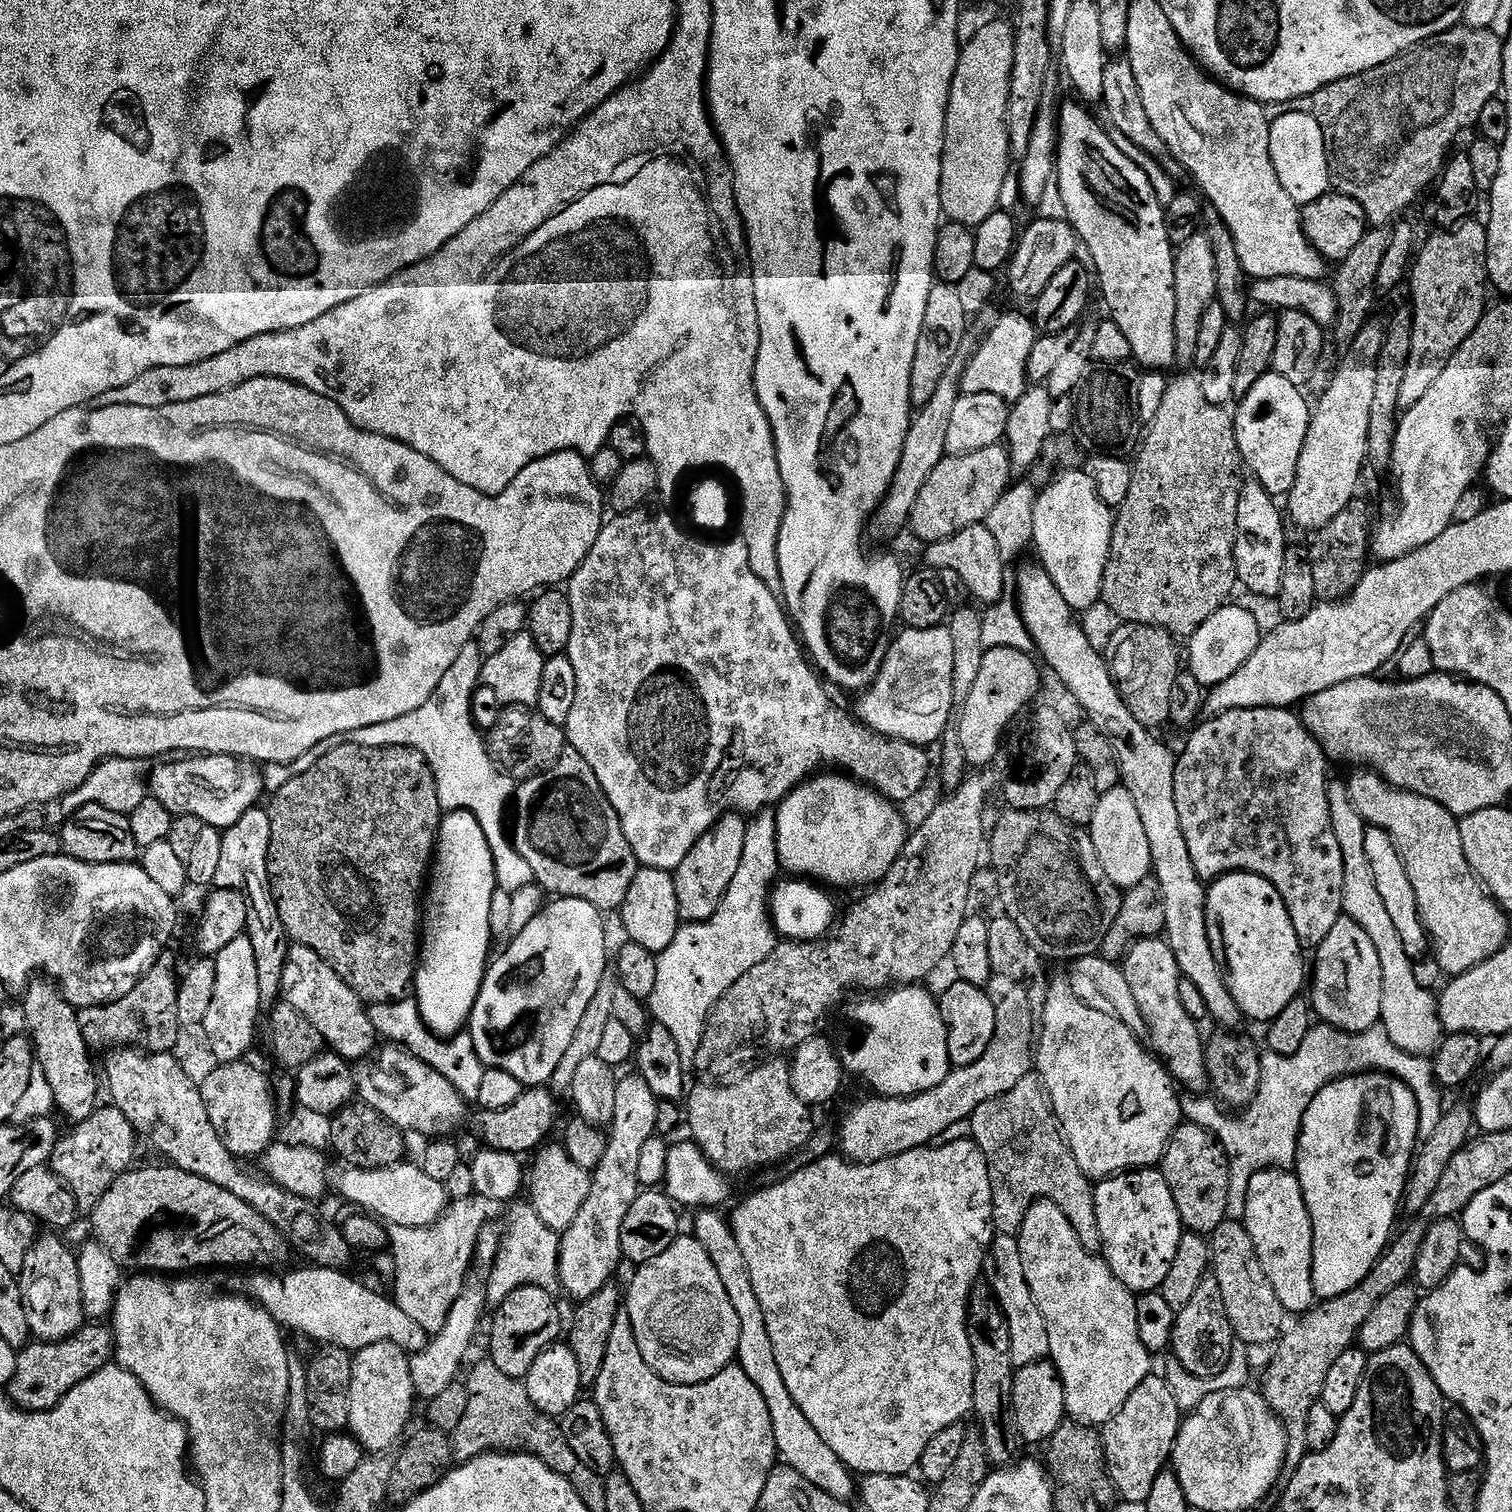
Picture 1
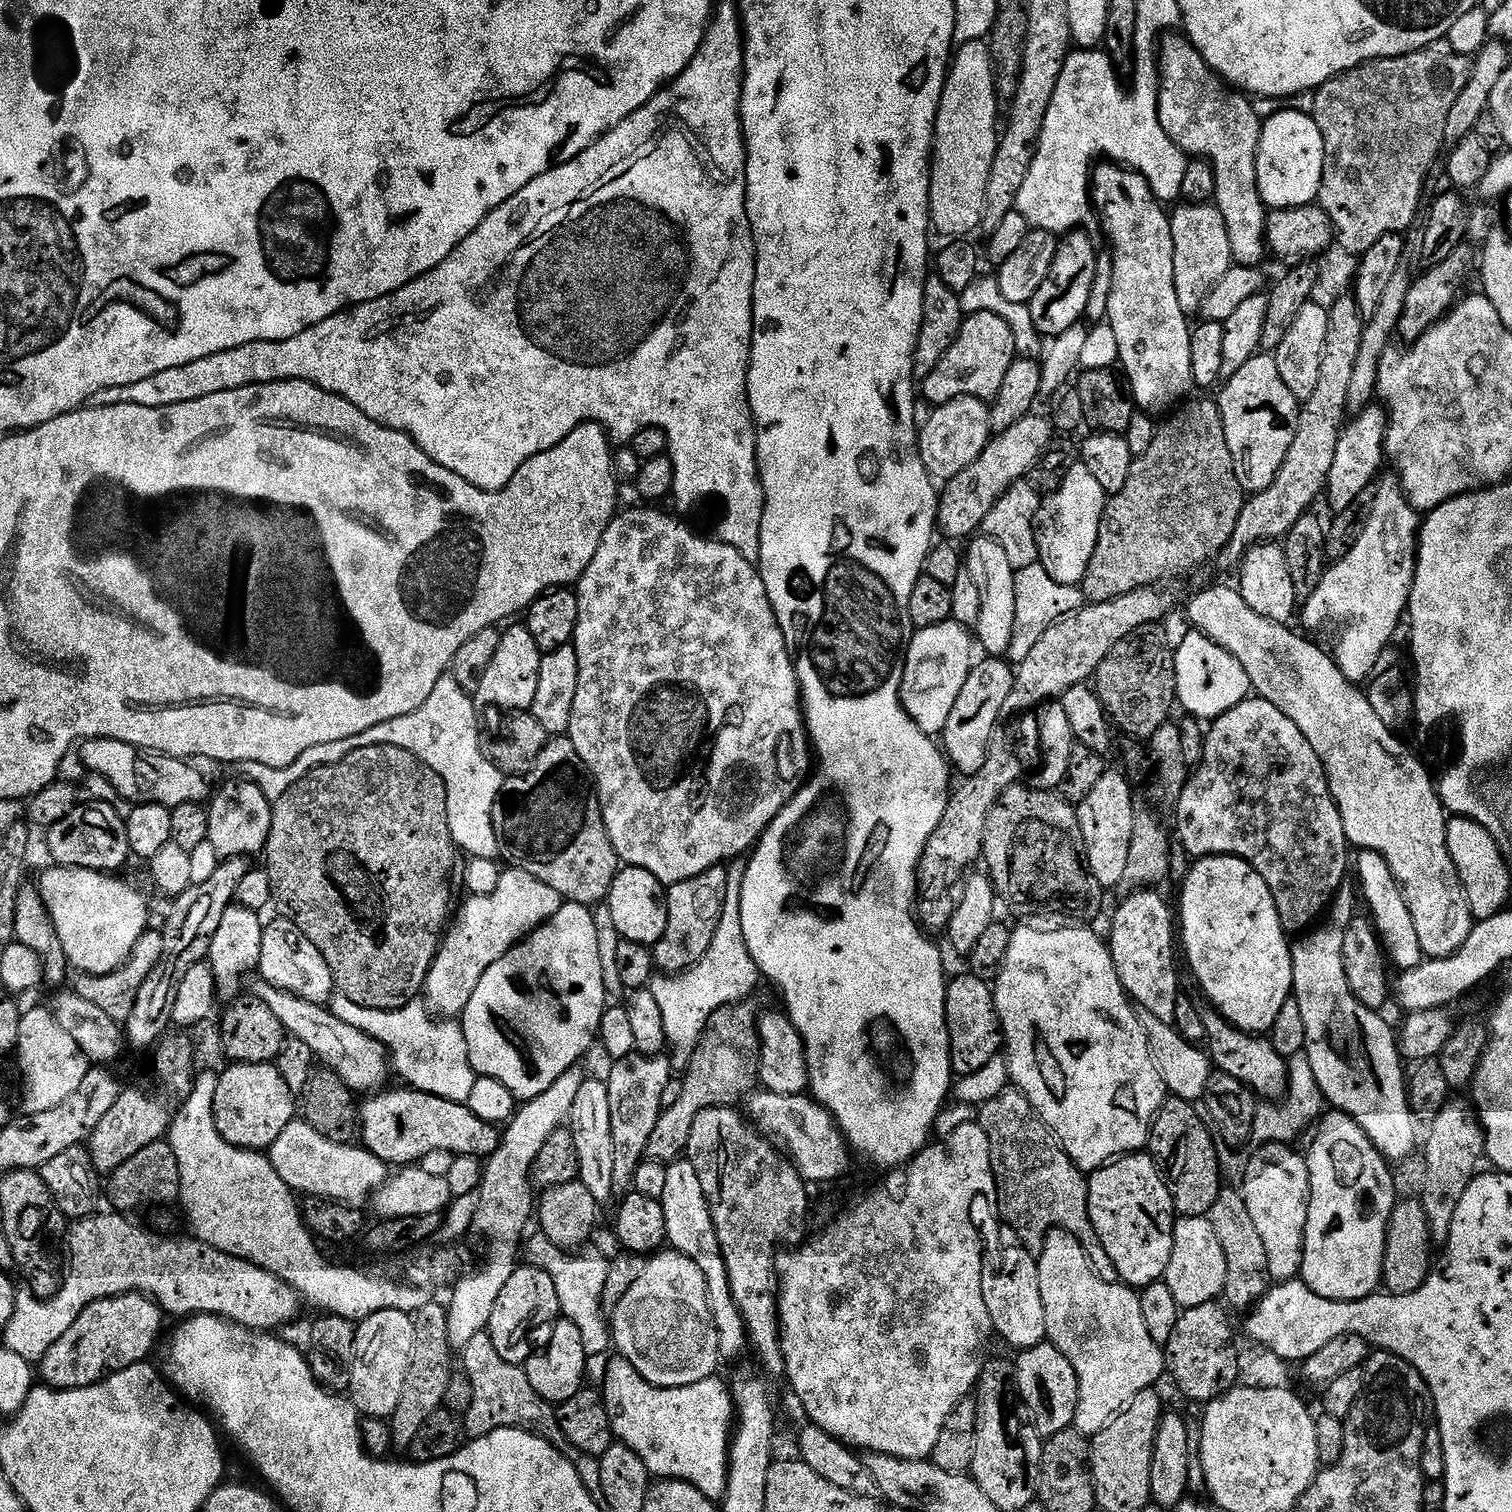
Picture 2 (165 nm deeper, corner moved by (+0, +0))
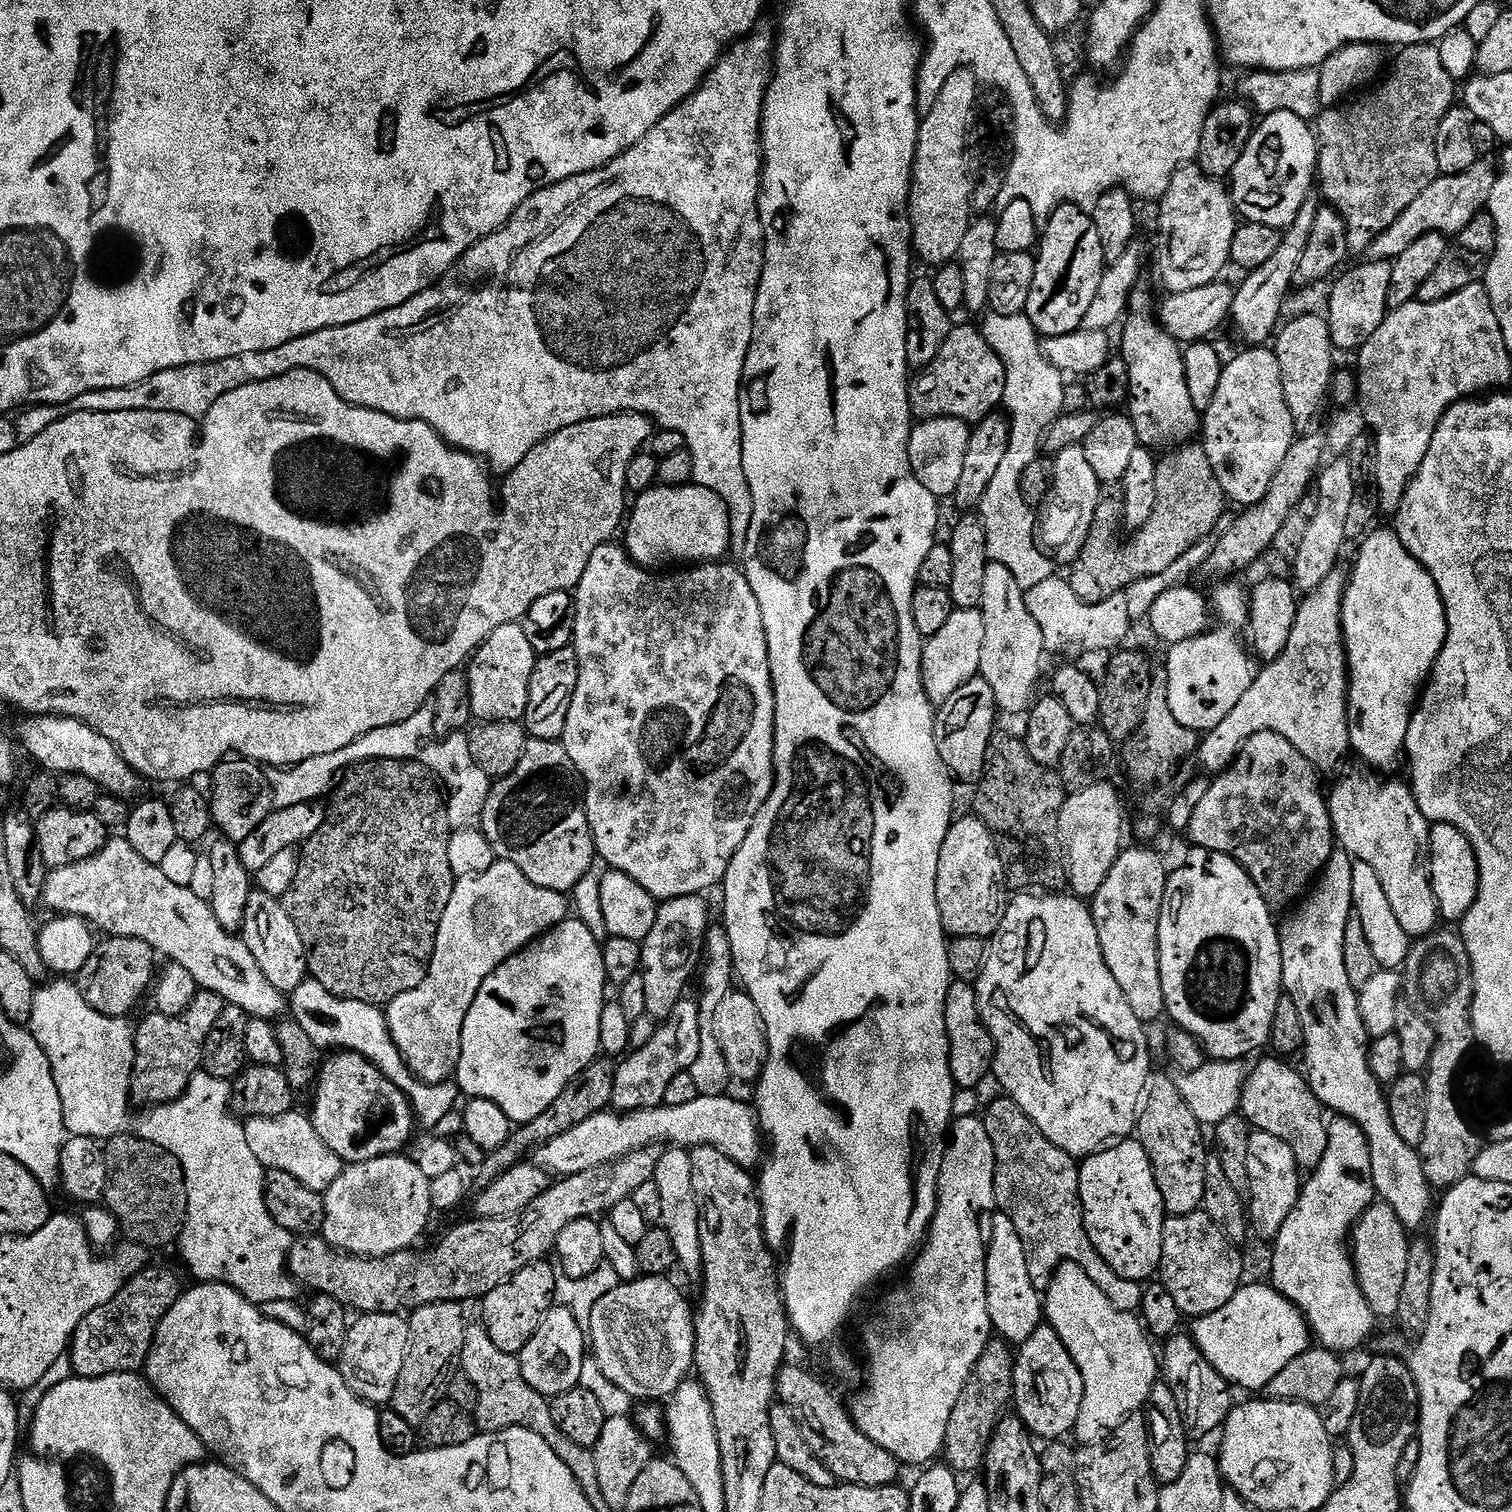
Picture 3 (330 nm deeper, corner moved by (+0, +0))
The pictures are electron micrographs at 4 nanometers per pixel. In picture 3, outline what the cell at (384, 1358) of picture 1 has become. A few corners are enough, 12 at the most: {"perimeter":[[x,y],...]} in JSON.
{"perimeter":[[369,1312],[348,1329],[338,1367],[373,1406],[391,1401],[412,1325]]}

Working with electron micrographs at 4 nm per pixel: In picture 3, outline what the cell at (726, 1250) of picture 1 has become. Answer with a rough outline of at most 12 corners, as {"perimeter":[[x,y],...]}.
{"perimeter":[[687,1147],[661,1155],[663,1227],[679,1267],[704,1267],[702,1217]]}

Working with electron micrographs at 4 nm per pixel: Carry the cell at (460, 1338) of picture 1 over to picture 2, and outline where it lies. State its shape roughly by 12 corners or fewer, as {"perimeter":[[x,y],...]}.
{"perimeter":[[586,1078],[521,1103],[483,1165],[477,1272],[446,1307],[453,1349],[487,1329],[534,1216],[532,1167]]}

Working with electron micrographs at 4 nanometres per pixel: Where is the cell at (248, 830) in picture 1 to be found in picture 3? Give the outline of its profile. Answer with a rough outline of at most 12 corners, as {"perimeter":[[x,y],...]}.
{"perimeter":[[257,761],[214,769],[215,827],[250,838],[274,811],[272,781]]}

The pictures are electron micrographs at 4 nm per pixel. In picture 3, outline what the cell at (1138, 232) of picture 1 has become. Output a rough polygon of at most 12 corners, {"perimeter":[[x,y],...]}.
{"perimeter":[[1132,293],[1122,358],[1141,445],[1195,441],[1182,345]]}

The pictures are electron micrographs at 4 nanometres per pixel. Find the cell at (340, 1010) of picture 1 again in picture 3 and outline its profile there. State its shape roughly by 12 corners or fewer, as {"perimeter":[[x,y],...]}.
{"perimeter":[[253,891],[242,936],[279,992],[309,979],[283,899]]}

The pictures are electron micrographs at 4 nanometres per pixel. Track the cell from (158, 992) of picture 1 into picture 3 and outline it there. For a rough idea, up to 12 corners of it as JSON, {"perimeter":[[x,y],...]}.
{"perimeter":[[133,936],[97,943],[78,973],[94,1010],[127,1017],[158,953]]}

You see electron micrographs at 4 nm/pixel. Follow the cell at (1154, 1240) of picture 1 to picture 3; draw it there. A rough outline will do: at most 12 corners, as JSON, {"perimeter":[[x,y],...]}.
{"perimeter":[[1139,1139],[1080,1164],[1088,1237],[1122,1278],[1160,1270],[1166,1213]]}

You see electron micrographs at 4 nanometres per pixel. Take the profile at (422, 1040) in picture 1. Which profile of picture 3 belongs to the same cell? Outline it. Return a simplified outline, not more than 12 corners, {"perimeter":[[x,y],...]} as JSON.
{"perimeter":[[311,978],[293,1017],[321,1050],[366,1057],[434,1128],[460,1099],[412,1074],[381,1007]]}

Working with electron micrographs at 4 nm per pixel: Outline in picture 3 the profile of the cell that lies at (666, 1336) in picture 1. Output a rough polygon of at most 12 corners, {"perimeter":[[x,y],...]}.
{"perimeter":[[664,1274],[594,1306],[590,1348],[644,1402],[696,1363],[694,1308]]}

